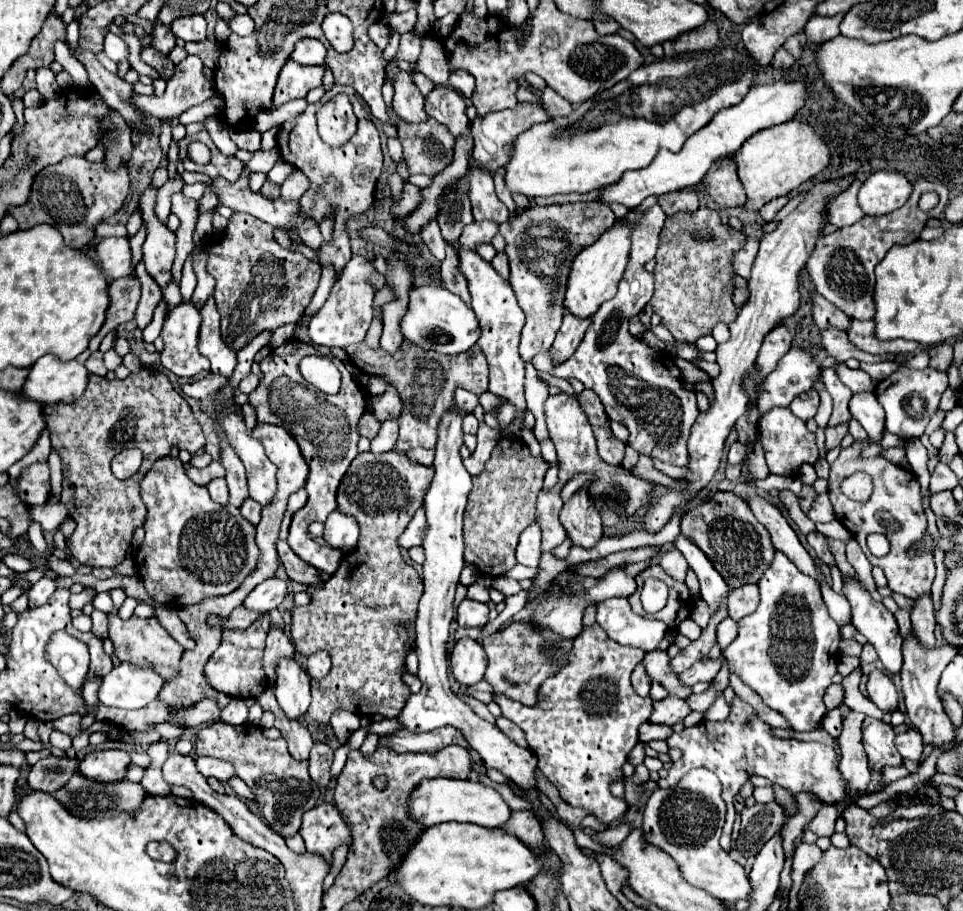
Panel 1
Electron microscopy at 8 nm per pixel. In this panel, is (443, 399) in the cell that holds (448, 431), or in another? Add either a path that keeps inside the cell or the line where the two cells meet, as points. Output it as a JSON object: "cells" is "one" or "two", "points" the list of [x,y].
{"cells":"two","points":[[434,449],[437,445],[440,421],[456,405],[454,397],[456,389],[461,387],[477,393]]}

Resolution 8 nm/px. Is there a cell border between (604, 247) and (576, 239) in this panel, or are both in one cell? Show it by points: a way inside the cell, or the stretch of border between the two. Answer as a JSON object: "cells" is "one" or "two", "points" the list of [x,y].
{"cells":"two","points":[[564,305],[571,266],[575,258],[585,248],[594,244],[603,235],[603,232],[617,225]]}

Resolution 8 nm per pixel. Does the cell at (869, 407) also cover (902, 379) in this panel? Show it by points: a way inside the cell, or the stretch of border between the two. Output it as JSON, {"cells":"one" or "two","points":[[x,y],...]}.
{"cells":"two","points":[[874,390],[875,396],[877,397],[879,404],[881,404],[886,414],[886,430]]}

